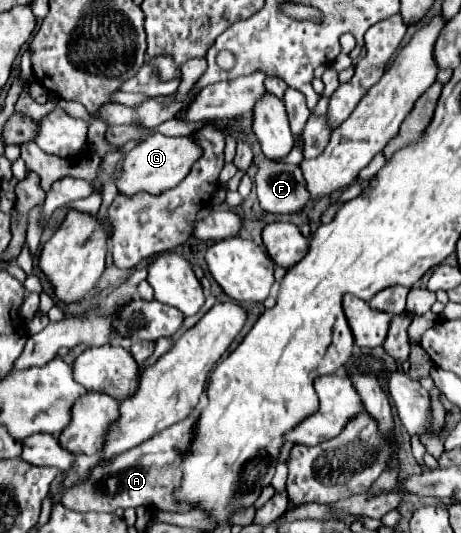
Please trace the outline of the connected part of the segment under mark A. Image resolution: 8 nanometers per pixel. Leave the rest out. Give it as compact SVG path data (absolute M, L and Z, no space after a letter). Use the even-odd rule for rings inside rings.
M191 414L185 420L169 426L155 438L143 442L141 446L113 456L111 460L99 462L97 466L93 466L93 472L89 472L89 478L85 482L63 490L61 504L75 512L115 512L117 508L137 506L153 506L165 512L189 512L189 504L173 500L173 490L181 478L181 458L173 452L173 448L187 446L195 422L197 414Z

